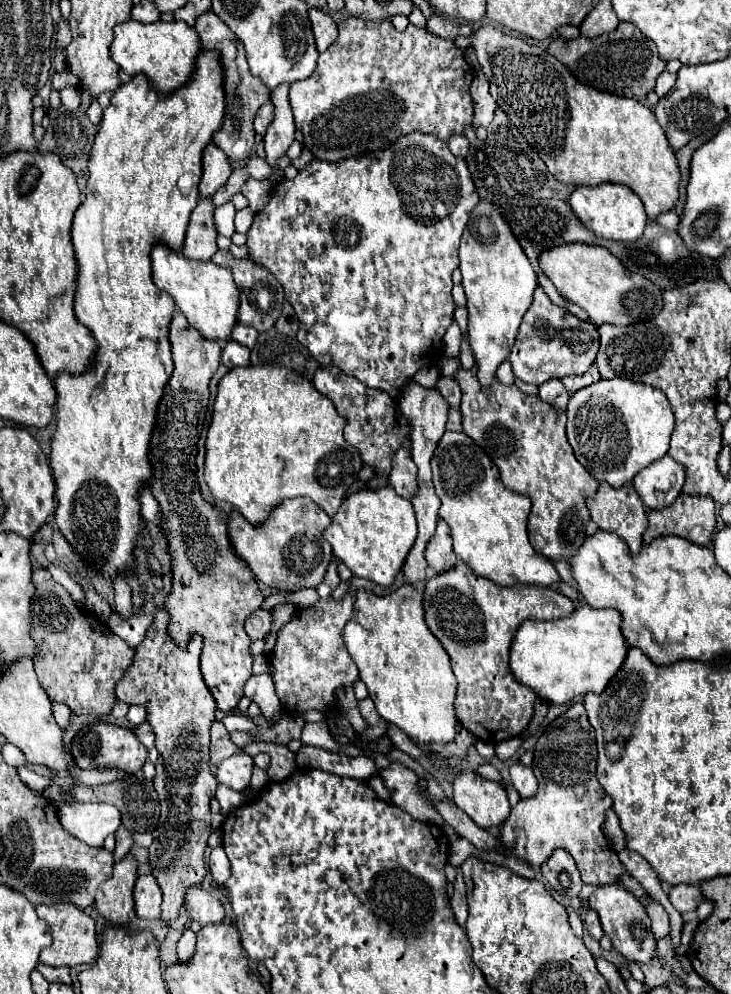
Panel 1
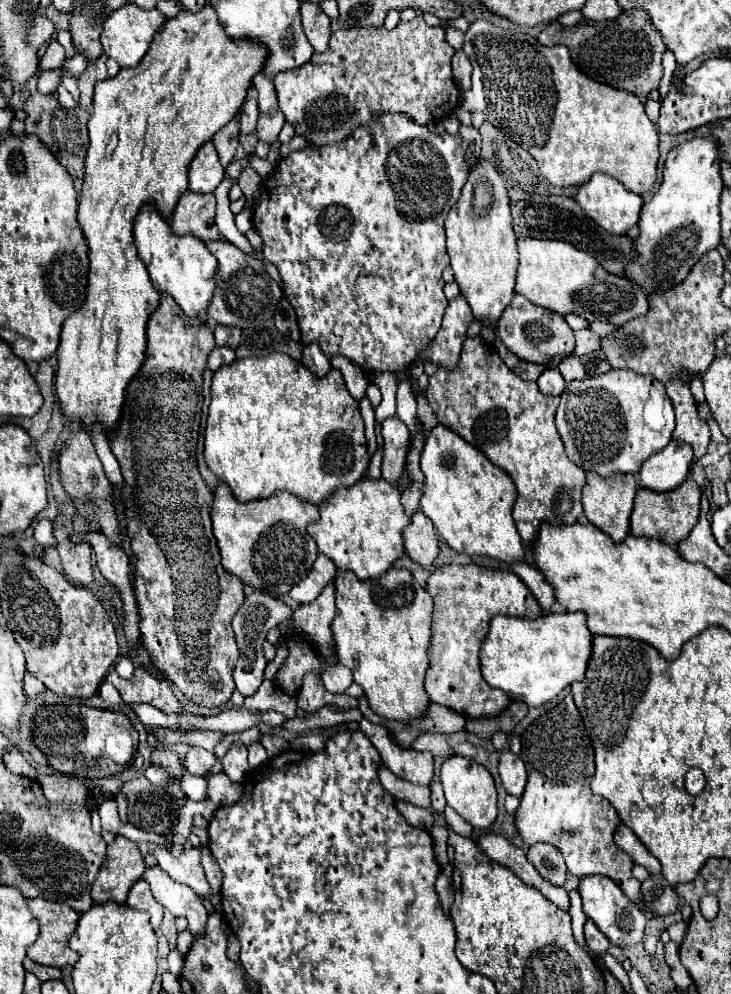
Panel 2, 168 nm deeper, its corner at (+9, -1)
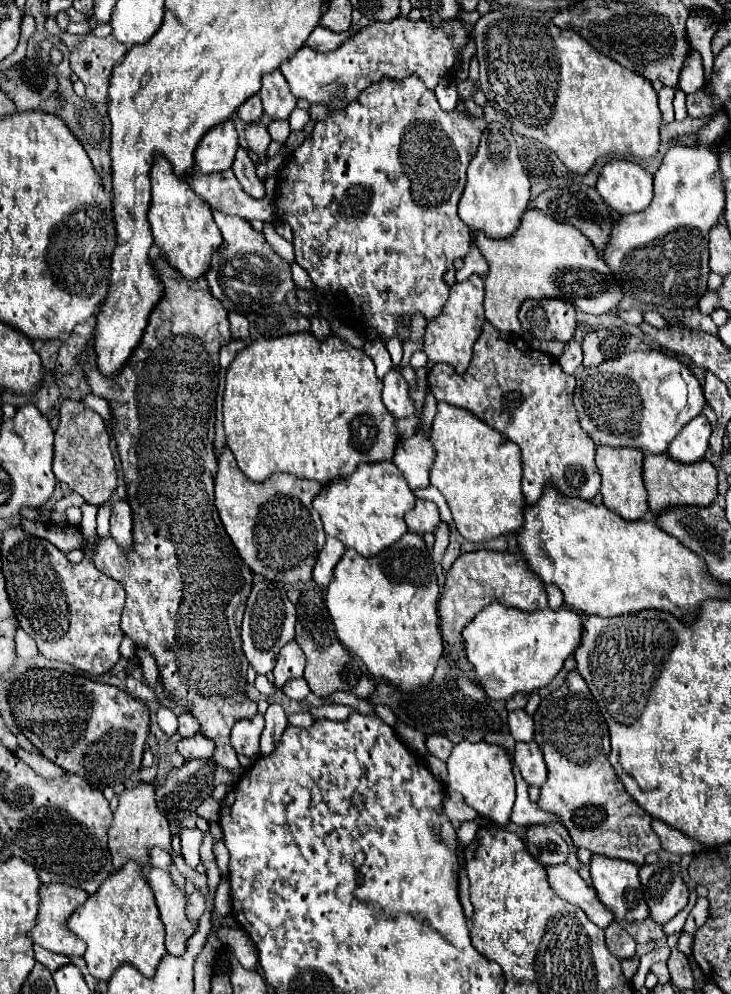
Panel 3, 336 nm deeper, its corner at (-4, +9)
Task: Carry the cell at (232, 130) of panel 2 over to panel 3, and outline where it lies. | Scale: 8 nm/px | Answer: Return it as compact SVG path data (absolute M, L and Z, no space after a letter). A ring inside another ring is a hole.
M239 148L237 154L235 154L235 162L233 162L233 172L241 184L241 188L253 196L253 198L263 198L265 196L265 188L263 188L263 182L255 176L255 164L251 162L249 154Z

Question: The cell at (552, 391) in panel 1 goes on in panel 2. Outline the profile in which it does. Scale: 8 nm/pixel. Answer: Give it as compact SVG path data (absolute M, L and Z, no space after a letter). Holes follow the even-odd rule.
M546 368L540 378L538 378L538 388L540 392L544 394L552 394L552 396L560 396L562 390L564 390L566 382L564 378L560 376L560 370L558 368Z

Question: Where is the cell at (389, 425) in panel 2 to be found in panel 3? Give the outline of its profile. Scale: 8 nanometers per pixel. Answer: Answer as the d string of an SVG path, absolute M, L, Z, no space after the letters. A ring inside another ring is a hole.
M391 370L383 378L383 402L395 418L411 418L417 414L417 408L413 406L413 400L409 398L407 382L395 370Z

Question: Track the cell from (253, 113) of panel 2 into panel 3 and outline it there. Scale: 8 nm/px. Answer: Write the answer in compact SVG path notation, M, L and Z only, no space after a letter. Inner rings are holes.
M255 94L251 96L245 104L239 106L237 110L237 118L247 122L247 124L253 124L253 122L259 122L263 116L263 104L261 104L261 96Z

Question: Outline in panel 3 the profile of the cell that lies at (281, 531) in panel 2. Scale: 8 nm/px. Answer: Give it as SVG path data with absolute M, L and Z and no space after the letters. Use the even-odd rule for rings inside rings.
M223 448L219 454L215 506L221 522L247 566L271 582L295 584L311 580L311 570L325 546L321 518L313 508L313 500L321 490L319 482L301 480L291 474L273 474L261 484L251 482L239 470L229 448Z

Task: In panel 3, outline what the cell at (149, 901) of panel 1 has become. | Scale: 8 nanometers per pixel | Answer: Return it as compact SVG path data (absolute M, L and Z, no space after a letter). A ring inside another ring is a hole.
M153 868L147 874L147 882L155 894L157 908L161 912L161 922L165 924L165 946L173 956L185 952L185 940L195 932L195 928L185 918L187 896L179 892L169 872Z

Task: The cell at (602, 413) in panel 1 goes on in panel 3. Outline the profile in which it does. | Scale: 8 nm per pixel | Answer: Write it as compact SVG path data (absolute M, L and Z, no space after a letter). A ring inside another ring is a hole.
M631 352L621 358L603 362L601 366L581 366L575 378L577 386L573 392L573 404L577 408L581 428L597 446L637 448L645 454L663 454L669 448L671 440L683 430L683 426L699 416L705 406L703 390L687 364L661 352Z

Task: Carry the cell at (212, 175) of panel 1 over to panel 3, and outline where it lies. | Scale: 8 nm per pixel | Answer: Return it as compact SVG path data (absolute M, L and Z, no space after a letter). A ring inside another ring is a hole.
M223 122L211 128L195 150L195 166L203 174L215 174L229 170L237 152L237 132L233 122Z

